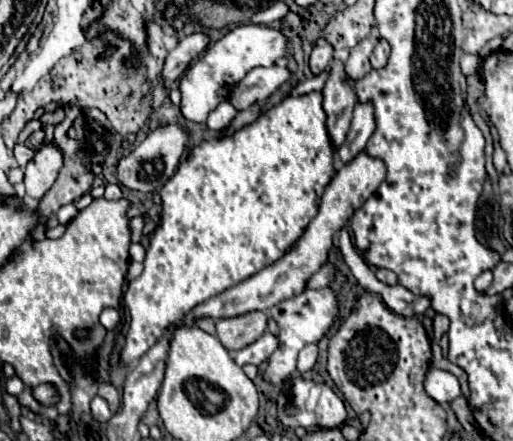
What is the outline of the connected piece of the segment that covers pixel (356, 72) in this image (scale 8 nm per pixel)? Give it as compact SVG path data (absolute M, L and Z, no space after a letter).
M368 37L364 41L360 41L360 45L356 45L356 49L350 51L350 57L346 59L346 73L352 81L364 77L372 67L370 67L370 55L372 55L372 49L376 47L376 41L378 37Z

